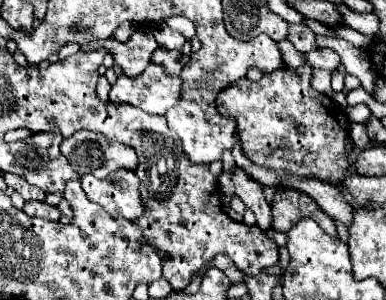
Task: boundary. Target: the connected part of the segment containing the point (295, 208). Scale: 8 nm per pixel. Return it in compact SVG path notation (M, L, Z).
M286 189L286 191L276 191L274 193L274 205L272 205L272 227L276 231L286 233L296 225L300 219L310 217L314 219L322 231L326 231L330 237L336 237L336 225L334 221L326 215L320 213L318 205L306 195L296 189Z

